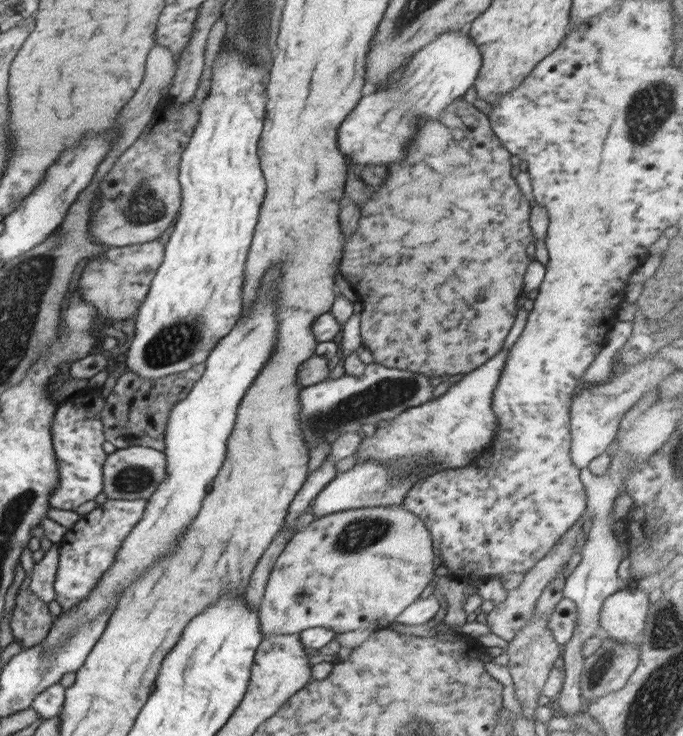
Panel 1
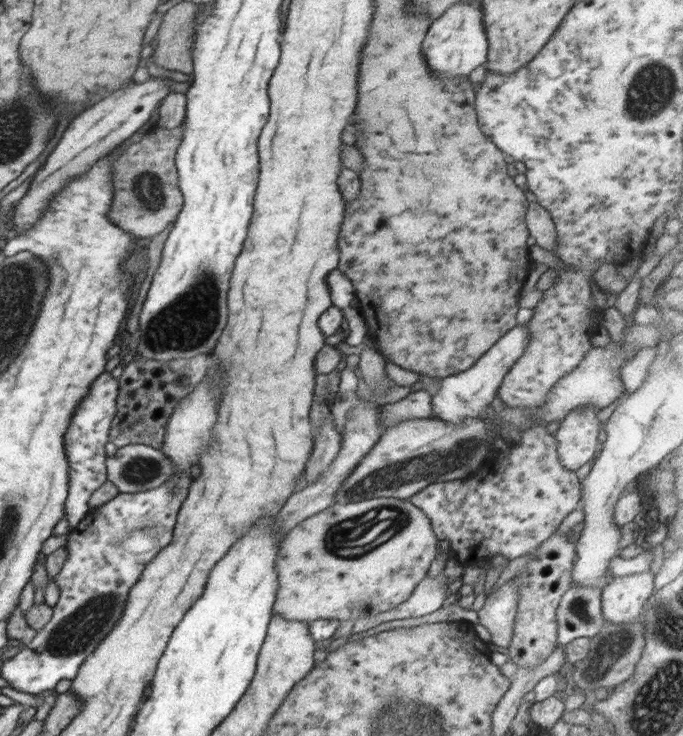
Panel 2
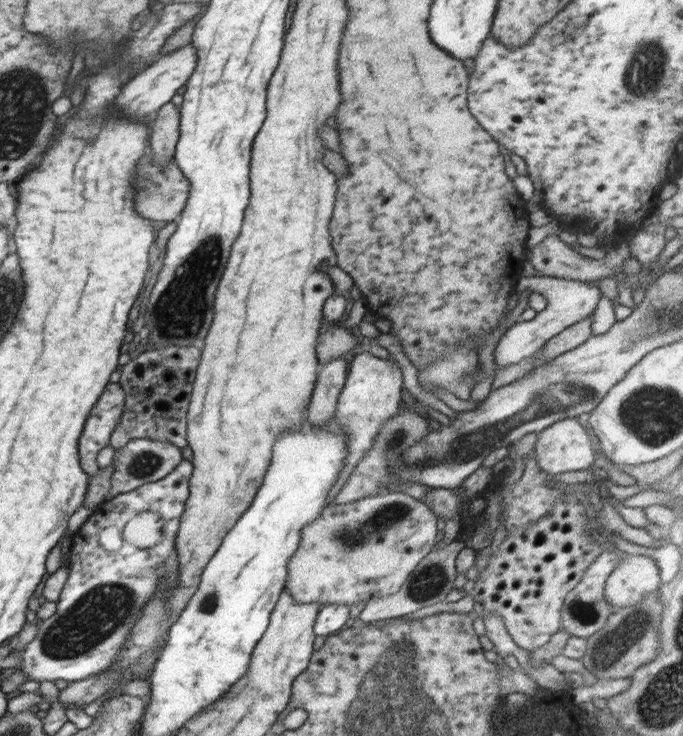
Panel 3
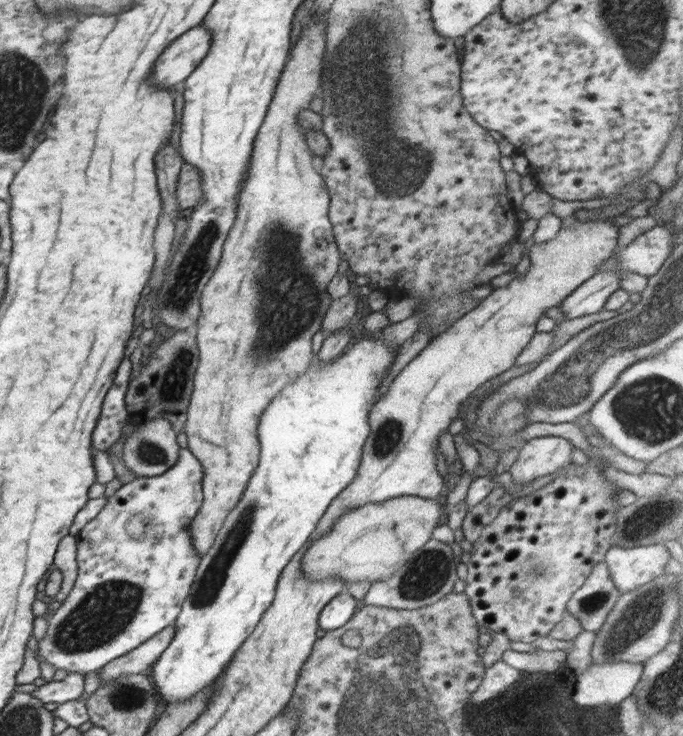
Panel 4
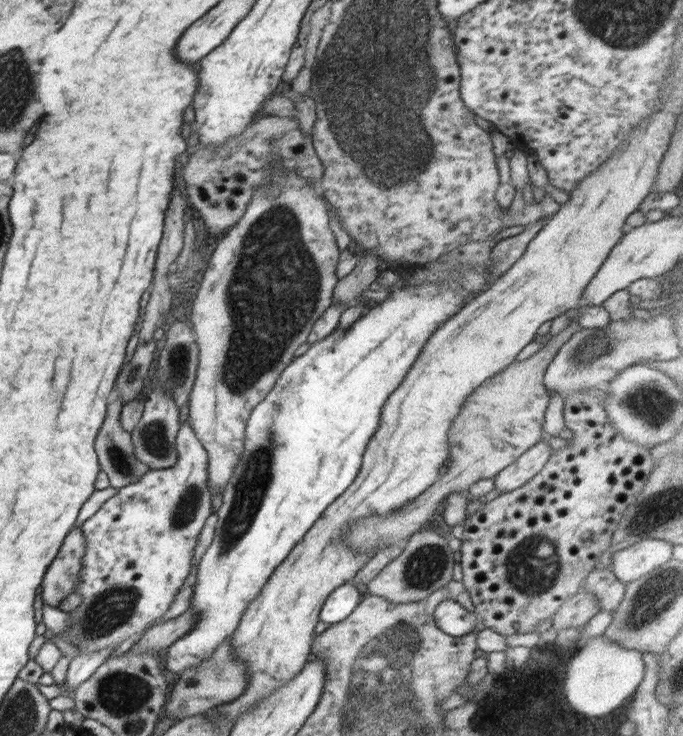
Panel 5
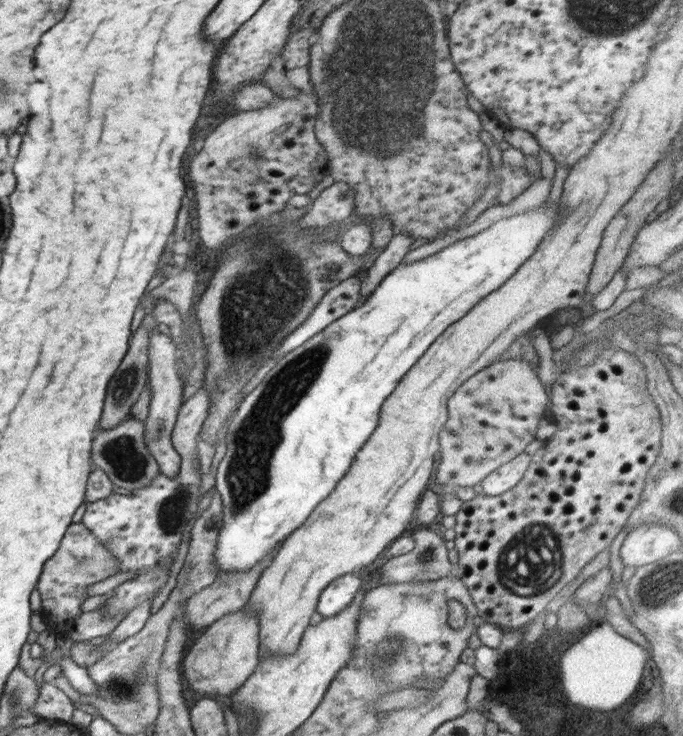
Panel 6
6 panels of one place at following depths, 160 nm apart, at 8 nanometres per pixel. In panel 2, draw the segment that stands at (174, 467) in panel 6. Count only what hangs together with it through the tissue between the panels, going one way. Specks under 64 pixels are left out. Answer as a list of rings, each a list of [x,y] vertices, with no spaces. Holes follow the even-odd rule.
[[[138,444],[121,447],[116,454],[107,457],[105,465],[112,484],[118,488],[120,493],[128,494],[158,488],[171,478],[175,469],[173,462],[162,453],[162,450],[154,449],[150,445]]]

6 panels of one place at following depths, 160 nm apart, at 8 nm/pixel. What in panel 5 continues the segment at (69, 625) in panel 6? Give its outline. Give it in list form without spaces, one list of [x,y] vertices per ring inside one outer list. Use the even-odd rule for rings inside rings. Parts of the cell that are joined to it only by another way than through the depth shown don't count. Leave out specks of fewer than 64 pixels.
[[[74,527],[67,535],[56,558],[47,568],[42,581],[43,602],[58,607],[62,600],[75,592],[79,580],[81,560],[86,552],[86,539],[81,527]]]

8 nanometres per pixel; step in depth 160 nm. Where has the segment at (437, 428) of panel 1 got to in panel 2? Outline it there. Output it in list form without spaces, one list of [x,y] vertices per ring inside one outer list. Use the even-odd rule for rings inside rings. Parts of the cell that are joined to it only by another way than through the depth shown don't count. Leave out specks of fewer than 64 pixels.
[[[525,325],[516,326],[498,339],[472,366],[462,373],[444,377],[432,398],[432,419],[458,425],[464,419],[482,419],[498,393],[509,368],[522,356],[529,341]]]

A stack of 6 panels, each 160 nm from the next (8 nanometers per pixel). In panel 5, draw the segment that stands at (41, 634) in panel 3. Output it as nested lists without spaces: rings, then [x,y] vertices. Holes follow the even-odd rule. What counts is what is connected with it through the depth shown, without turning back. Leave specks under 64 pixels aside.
[[[189,420],[180,425],[175,442],[177,461],[173,467],[161,468],[158,472],[148,472],[144,474],[138,482],[133,482],[132,484],[128,484],[128,486],[119,488],[118,492],[100,506],[100,510],[98,510],[98,512],[96,512],[90,519],[86,520],[81,526],[83,537],[86,539],[86,552],[81,560],[82,568],[79,572],[79,580],[81,581],[75,586],[75,593],[81,595],[82,602],[77,608],[69,613],[67,626],[64,630],[66,633],[63,637],[68,644],[80,647],[80,655],[98,653],[98,651],[102,651],[102,649],[108,649],[108,646],[115,646],[115,644],[120,645],[122,642],[130,640],[132,636],[142,634],[142,630],[145,630],[145,628],[150,626],[152,622],[159,622],[161,618],[165,617],[165,613],[168,612],[169,608],[173,605],[175,596],[177,596],[178,591],[183,587],[185,578],[188,578],[188,575],[190,574],[194,548],[199,534],[203,529],[204,523],[206,523],[206,519],[208,519],[213,512],[211,503],[212,494],[209,491],[207,483],[209,456],[206,456],[206,450],[202,447],[201,442],[196,439],[196,434],[189,425]]]

